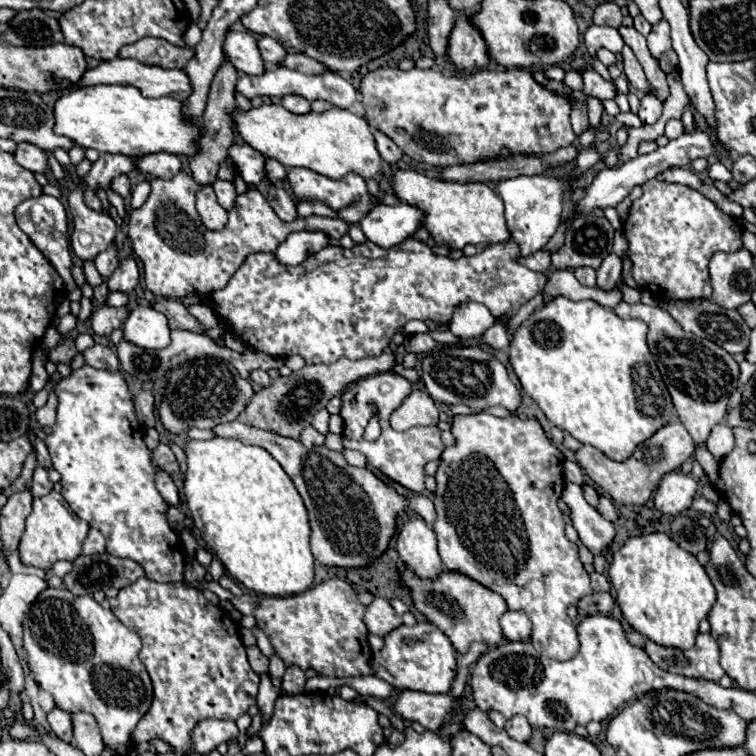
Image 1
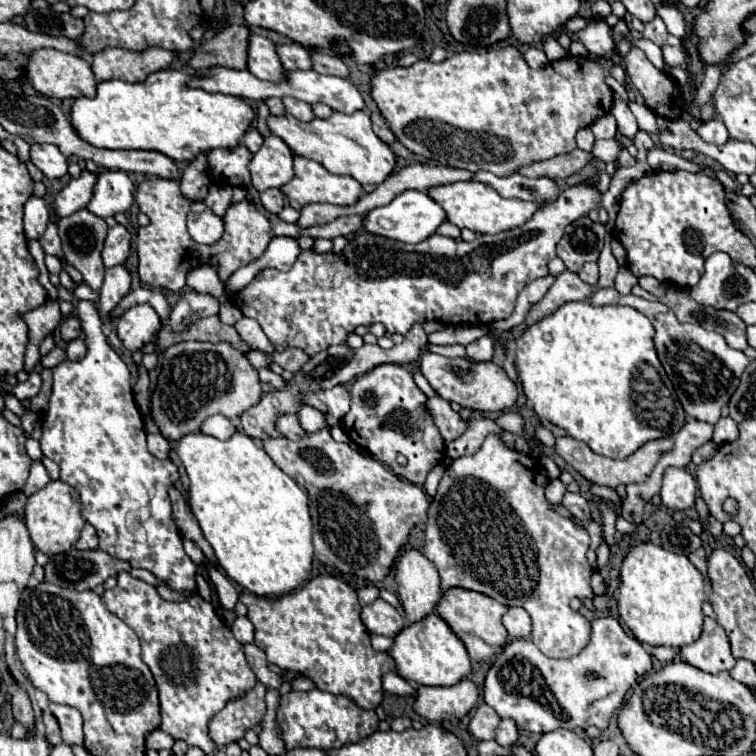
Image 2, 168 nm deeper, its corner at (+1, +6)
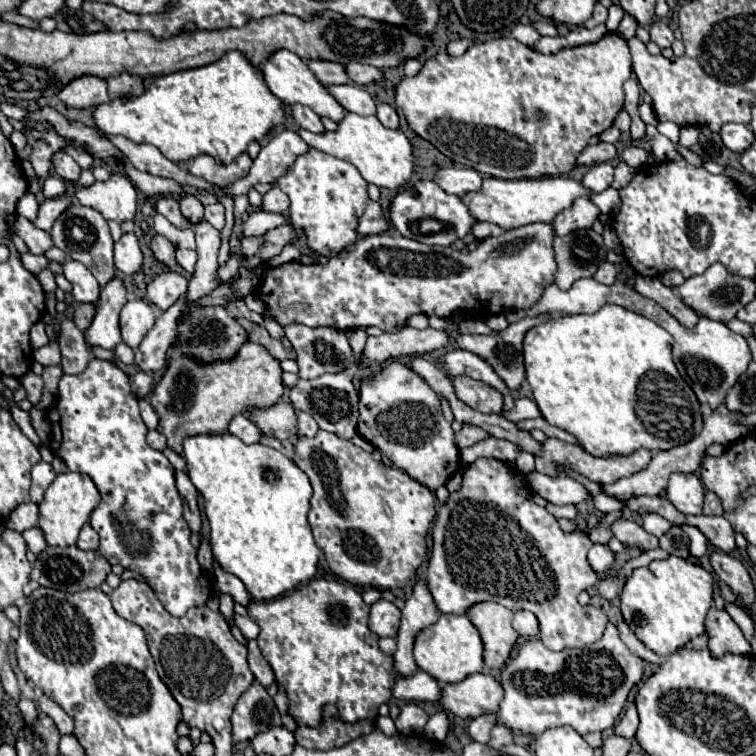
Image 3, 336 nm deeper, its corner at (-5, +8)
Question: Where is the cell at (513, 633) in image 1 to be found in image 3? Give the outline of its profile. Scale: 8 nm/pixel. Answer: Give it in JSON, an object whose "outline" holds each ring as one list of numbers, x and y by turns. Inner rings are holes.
{"outline":[[516,612,514,614,514,622,512,622,514,630,524,636,524,638,536,638,540,634,540,628,538,628,538,618,532,614,532,612]]}

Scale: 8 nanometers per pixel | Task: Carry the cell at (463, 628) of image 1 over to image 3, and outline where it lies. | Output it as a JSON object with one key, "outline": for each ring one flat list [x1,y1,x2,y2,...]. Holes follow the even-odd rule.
{"outline":[[476,604,468,610,468,618,480,630,486,668,502,668,518,640,518,632,512,630,512,610,500,604]]}

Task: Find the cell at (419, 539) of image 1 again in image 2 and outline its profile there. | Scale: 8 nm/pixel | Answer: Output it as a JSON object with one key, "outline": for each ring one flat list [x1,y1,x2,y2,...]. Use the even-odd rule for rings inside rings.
{"outline":[[408,548,402,552,396,566,396,584,408,624,426,618,442,596,438,568,420,548]]}

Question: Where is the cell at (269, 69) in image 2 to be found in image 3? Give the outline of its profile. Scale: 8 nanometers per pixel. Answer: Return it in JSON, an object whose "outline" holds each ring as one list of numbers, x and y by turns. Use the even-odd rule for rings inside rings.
{"outline":[[280,50,274,52,268,62,262,66,264,72,264,80,268,84,268,88,272,90,272,94,276,94,284,104,304,104,308,108,312,108,320,118,330,118,336,124,346,116,346,108,328,92,328,88,314,76,314,72,308,68,308,64,296,56,294,52,288,50]]}

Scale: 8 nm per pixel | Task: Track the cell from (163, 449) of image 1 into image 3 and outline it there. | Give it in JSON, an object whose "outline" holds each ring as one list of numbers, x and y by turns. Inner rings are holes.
{"outline":[[148,430,146,442,148,442,152,448,156,448,156,450,164,450,164,448,166,448,166,438,164,438,158,430]]}

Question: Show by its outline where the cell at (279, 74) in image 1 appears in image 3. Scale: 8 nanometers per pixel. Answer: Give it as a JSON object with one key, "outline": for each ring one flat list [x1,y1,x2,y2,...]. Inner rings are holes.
{"outline":[[340,84,340,86,328,86,328,90,332,92,332,96,336,96,336,100,340,100,340,104,354,114,360,116,370,116,376,114,376,104,372,100,372,96,358,84]]}

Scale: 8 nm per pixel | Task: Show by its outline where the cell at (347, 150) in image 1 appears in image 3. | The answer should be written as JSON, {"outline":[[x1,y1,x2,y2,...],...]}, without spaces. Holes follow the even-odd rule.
{"outline":[[348,112,346,118,338,124,336,132,324,132,324,134,312,134,308,130,298,130,298,134,306,140,310,148,322,150,330,156,336,156,340,160,346,160,354,164,366,182,376,184,380,188,400,188,406,186,414,174,414,154,412,154,412,142,404,136,400,130,392,130,382,126,382,122,376,116,358,116]]}

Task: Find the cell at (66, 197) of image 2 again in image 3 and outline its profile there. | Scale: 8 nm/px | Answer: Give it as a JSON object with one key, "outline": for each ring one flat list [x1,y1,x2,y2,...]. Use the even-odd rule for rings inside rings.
{"outline":[[60,196,60,198,50,198,50,200,44,200,38,208,38,216,36,220,32,222,36,228,40,230,50,230,56,216,60,216,60,212,64,212,64,208,68,208,68,204,72,204,72,198,70,196]]}

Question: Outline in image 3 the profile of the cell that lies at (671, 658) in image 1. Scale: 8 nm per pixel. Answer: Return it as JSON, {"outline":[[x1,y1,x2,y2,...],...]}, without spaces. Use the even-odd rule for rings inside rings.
{"outline":[[714,606,710,608,706,616,706,632,708,632,708,648,716,652,716,656,724,656,724,652,732,654,742,654,750,656,752,648,748,640,744,638,742,630,738,624,730,618,726,610,716,610]]}

